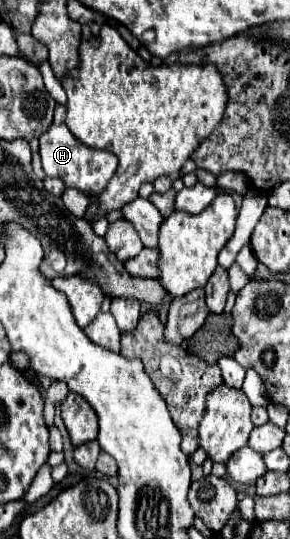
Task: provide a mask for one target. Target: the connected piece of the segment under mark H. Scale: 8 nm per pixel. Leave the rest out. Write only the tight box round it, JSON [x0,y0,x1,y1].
[40,105,118,197]

